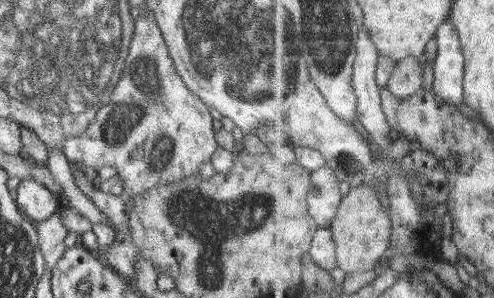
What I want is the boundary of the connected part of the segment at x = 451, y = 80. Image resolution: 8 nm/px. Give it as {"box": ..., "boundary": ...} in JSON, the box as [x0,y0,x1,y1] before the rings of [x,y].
{"box":[434,20,467,105],"boundary":[[[453,20],[440,27],[437,42],[434,90],[448,101],[460,105],[466,100],[467,56],[460,29]]]}

